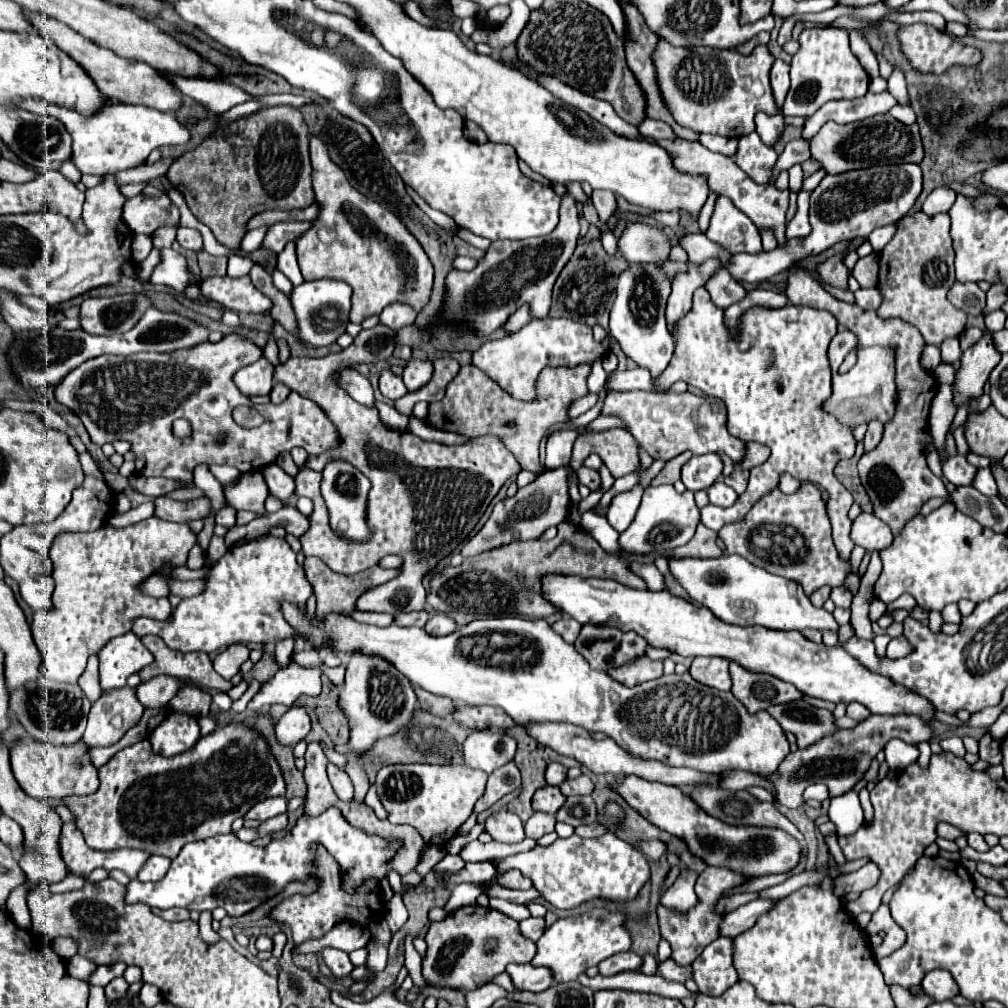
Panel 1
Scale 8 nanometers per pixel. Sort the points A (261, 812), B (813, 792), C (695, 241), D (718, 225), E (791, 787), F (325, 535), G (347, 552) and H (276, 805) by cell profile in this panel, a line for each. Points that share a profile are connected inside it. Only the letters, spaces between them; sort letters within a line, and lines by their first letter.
A H
B
C
D
E
F G

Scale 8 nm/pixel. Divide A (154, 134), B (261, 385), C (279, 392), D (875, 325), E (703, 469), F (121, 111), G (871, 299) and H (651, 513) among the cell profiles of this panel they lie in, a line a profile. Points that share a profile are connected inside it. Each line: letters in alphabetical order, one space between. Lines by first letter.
A F
B
C
D
E
G
H

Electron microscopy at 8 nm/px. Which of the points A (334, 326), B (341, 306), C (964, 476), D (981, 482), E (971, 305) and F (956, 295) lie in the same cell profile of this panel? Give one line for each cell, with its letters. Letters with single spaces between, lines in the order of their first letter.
A B
C
D
E F

